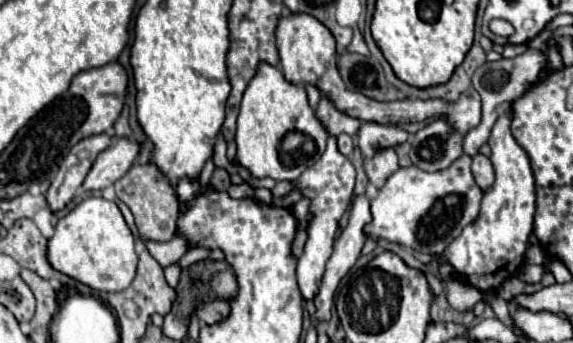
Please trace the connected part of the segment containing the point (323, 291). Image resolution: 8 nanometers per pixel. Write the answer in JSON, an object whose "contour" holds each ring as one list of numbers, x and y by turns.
{"contour":[[364,196,354,198,350,222,342,230,340,238,334,242,334,252,332,252,330,260,326,262,326,272,324,272,320,290,314,296,314,306,316,306,314,318,318,320,318,324,330,322,330,310,332,310,332,304,334,304,334,292,338,288,338,282,354,266,354,262,360,256,362,244,366,242,362,228,370,220,368,204,370,202]]}

